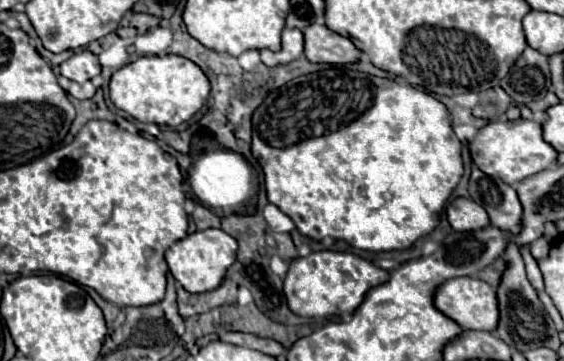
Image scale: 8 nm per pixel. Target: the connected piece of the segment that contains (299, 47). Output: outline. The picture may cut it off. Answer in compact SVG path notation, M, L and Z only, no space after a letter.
M285 28L281 50L277 50L277 52L261 50L261 62L265 66L277 66L277 64L293 62L301 54L303 54L303 32L297 28Z

